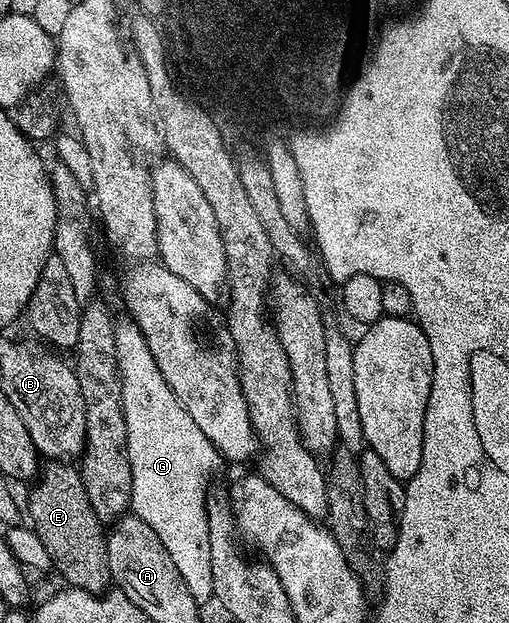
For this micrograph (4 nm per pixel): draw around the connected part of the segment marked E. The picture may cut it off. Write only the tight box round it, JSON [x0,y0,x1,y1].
[27,460,113,595]

